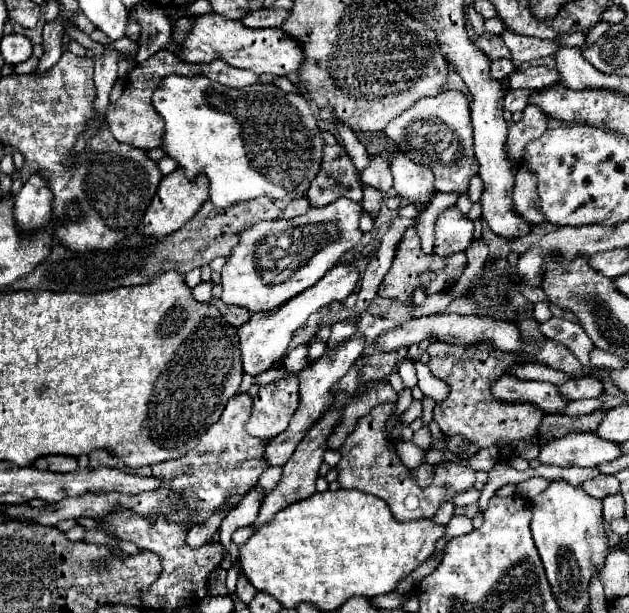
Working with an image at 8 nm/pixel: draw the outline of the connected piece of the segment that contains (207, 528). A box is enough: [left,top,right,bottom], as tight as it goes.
[188,506,234,548]

